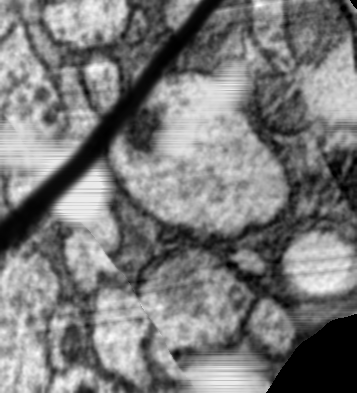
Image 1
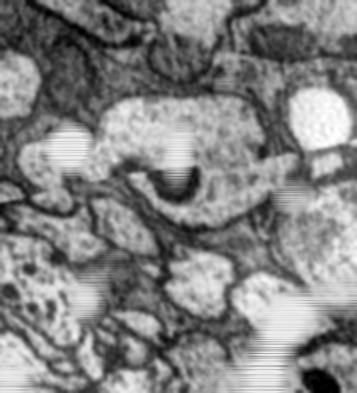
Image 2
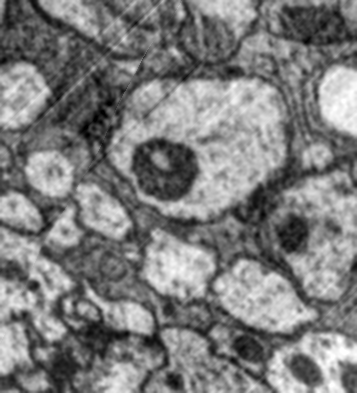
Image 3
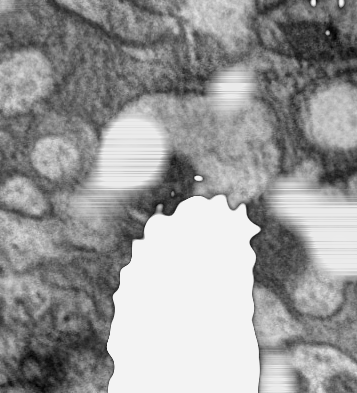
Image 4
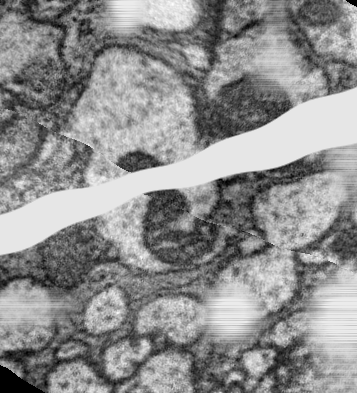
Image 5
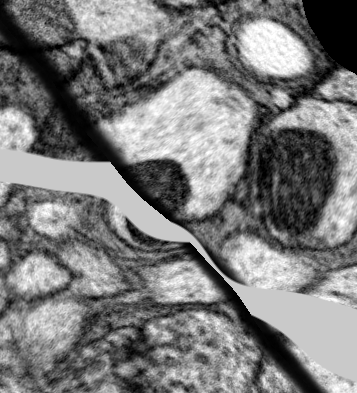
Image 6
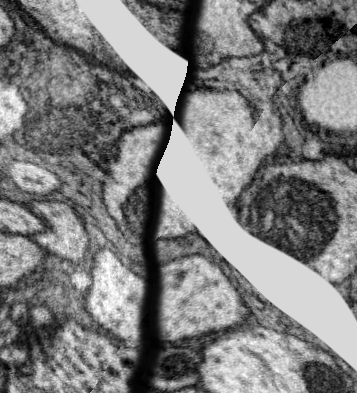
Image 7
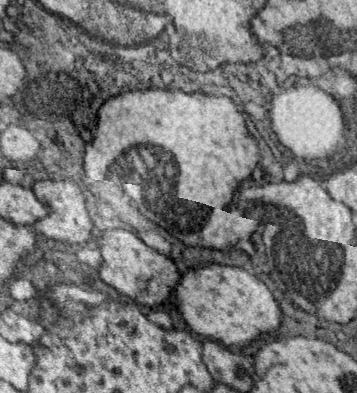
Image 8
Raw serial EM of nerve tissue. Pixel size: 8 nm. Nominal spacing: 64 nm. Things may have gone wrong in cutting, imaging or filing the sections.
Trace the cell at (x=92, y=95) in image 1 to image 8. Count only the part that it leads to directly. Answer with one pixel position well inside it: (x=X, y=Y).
(x=18, y=205)

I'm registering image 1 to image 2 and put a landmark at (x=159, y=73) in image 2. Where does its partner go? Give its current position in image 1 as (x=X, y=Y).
(x=259, y=97)

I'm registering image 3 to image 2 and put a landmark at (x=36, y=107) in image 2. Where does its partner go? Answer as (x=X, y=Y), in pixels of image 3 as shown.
(x=47, y=117)

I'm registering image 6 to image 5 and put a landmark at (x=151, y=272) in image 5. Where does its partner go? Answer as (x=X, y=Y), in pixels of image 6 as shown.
(x=112, y=226)

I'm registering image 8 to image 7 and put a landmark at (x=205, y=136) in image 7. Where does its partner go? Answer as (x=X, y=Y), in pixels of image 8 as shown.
(x=202, y=140)

